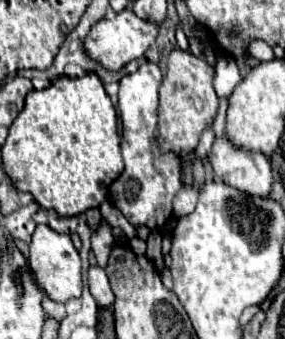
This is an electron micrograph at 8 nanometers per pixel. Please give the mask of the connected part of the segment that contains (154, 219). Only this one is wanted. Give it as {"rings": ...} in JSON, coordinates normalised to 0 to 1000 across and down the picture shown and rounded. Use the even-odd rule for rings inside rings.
{"rings":[[[509,180],[474,215],[439,221],[418,239],[411,322],[432,375],[425,457],[439,499],[382,552],[382,593],[432,622],[446,652],[474,670],[509,664],[530,681],[565,676],[593,652],[593,640],[607,634],[600,593],[642,549],[639,472],[607,448],[565,451],[551,422],[551,263],[565,251],[565,233],[572,221],[558,192]]]}

